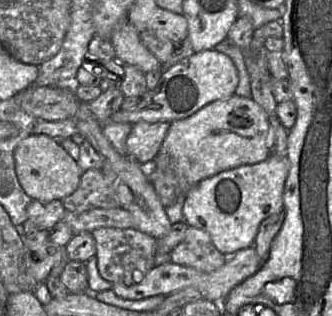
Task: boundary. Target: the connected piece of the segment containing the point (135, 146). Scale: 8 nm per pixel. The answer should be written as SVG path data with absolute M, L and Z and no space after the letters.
M169 122L133 124L126 140L128 157L140 165L151 165L160 151L169 127Z

